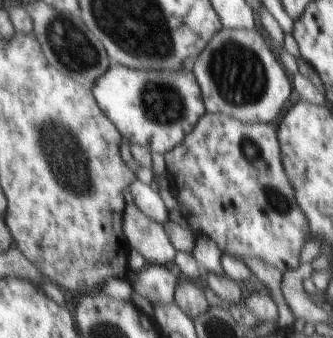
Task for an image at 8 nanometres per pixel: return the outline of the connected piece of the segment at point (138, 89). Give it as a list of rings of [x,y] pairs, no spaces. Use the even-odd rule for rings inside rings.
[[[115,63],[97,78],[91,89],[98,106],[121,131],[121,136],[150,153],[166,154],[174,150],[206,114],[200,86],[192,72],[148,72]]]

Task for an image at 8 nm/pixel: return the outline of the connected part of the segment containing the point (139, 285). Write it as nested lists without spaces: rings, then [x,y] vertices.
[[[147,264],[144,270],[137,272],[137,279],[131,284],[136,302],[142,306],[142,310],[146,310],[146,314],[150,314],[150,302],[152,304],[162,301],[163,303],[174,303],[175,290],[179,281],[179,273],[172,266]]]

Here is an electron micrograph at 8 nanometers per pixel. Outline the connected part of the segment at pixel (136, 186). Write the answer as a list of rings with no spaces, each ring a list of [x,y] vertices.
[[[138,177],[133,180],[130,190],[133,202],[140,212],[148,215],[152,220],[159,222],[161,225],[169,220],[169,210],[162,201],[161,192],[156,192],[151,185],[140,181]]]

